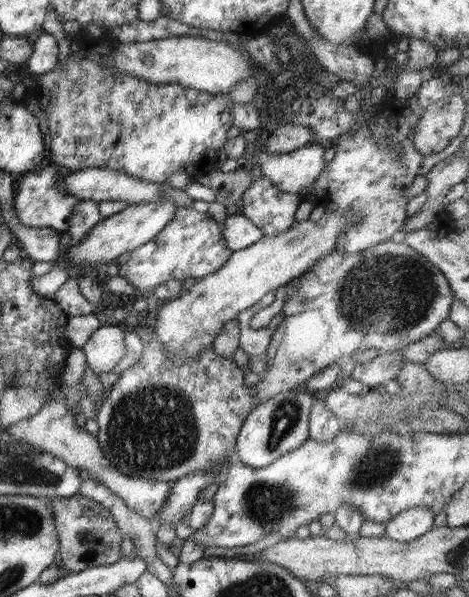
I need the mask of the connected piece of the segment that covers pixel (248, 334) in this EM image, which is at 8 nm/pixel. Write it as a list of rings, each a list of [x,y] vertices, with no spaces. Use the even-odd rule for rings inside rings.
[[[276,292],[267,293],[256,304],[236,316],[240,331],[240,334],[238,334],[238,345],[240,349],[243,349],[250,356],[264,356],[270,341],[272,341],[273,331],[269,329],[253,330],[251,319],[260,309],[267,308],[273,302],[275,295]]]

